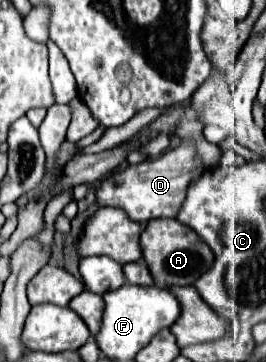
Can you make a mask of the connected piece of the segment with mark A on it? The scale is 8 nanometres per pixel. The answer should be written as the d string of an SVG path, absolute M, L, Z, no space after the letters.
M173 218L149 220L145 232L141 234L141 250L143 250L143 260L149 264L149 270L153 272L155 284L161 288L195 284L195 280L213 266L215 258L211 248L199 238L199 234L193 228Z

